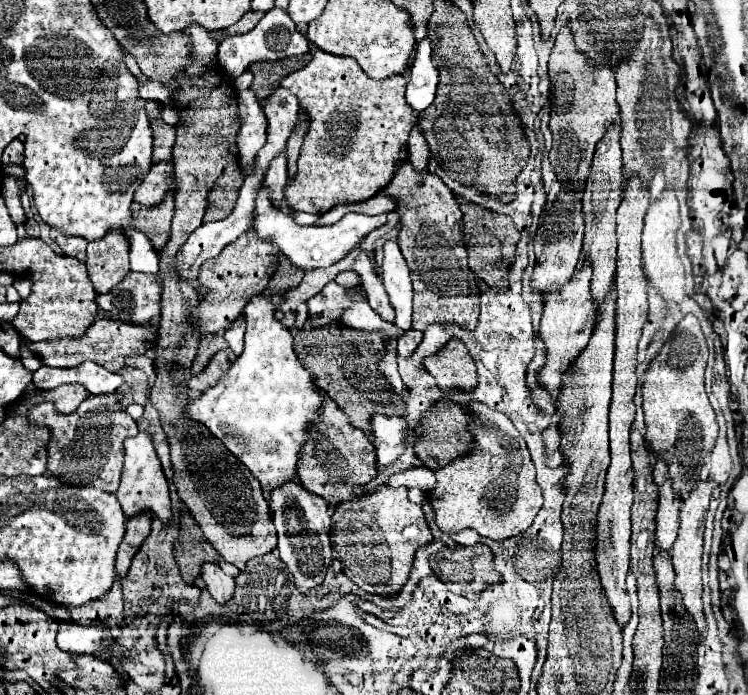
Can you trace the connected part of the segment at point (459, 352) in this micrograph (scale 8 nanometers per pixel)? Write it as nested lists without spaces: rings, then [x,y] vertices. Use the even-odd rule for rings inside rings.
[[[451,340],[439,354],[425,358],[425,368],[447,394],[455,390],[471,392],[477,386],[477,366],[459,340]]]

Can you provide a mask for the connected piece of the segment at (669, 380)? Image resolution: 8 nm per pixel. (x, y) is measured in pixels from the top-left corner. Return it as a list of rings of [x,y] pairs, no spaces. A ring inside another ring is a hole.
[[[687,314],[663,342],[663,348],[643,374],[641,394],[647,424],[645,440],[649,450],[657,452],[669,462],[669,474],[677,492],[693,488],[693,482],[699,478],[703,460],[711,452],[719,432],[715,410],[703,386],[707,356],[709,350],[699,320],[693,314]]]

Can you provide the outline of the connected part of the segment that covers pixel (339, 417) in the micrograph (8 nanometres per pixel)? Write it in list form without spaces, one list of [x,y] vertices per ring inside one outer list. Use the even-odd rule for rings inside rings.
[[[325,396],[325,406],[321,408],[321,422],[309,430],[309,442],[305,444],[305,450],[301,452],[301,466],[299,466],[299,480],[303,488],[315,496],[321,496],[327,504],[337,506],[343,500],[351,500],[351,494],[355,488],[363,488],[377,476],[377,456],[371,440],[349,422],[349,416],[339,410],[339,406]]]

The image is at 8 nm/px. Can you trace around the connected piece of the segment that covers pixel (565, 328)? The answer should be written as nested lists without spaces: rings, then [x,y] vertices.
[[[583,260],[581,268],[571,276],[571,280],[567,284],[563,284],[561,288],[553,290],[545,302],[539,336],[547,346],[547,362],[545,362],[543,370],[539,372],[539,382],[553,398],[557,398],[557,394],[559,394],[563,372],[573,364],[573,360],[577,358],[581,348],[585,348],[585,342],[591,338],[591,332],[595,326],[597,308],[595,308],[593,296],[591,296],[591,274],[593,274],[591,264],[587,260]]]

